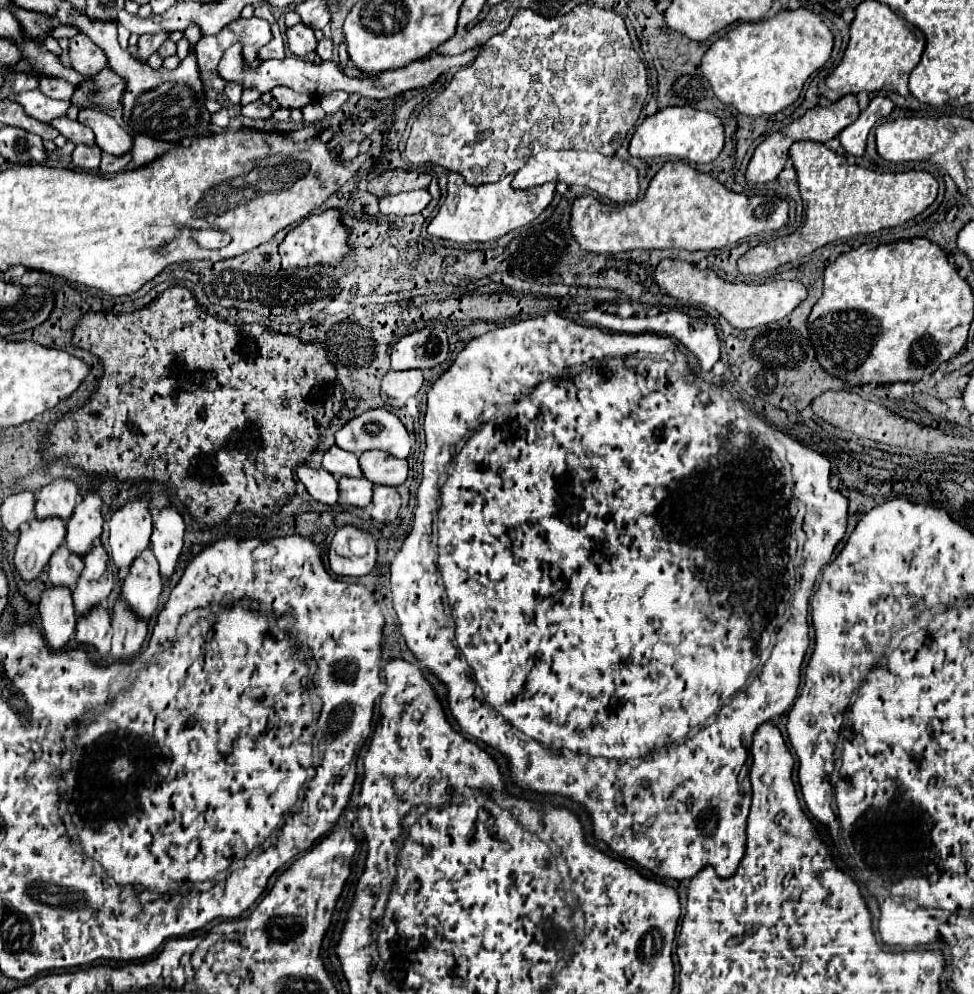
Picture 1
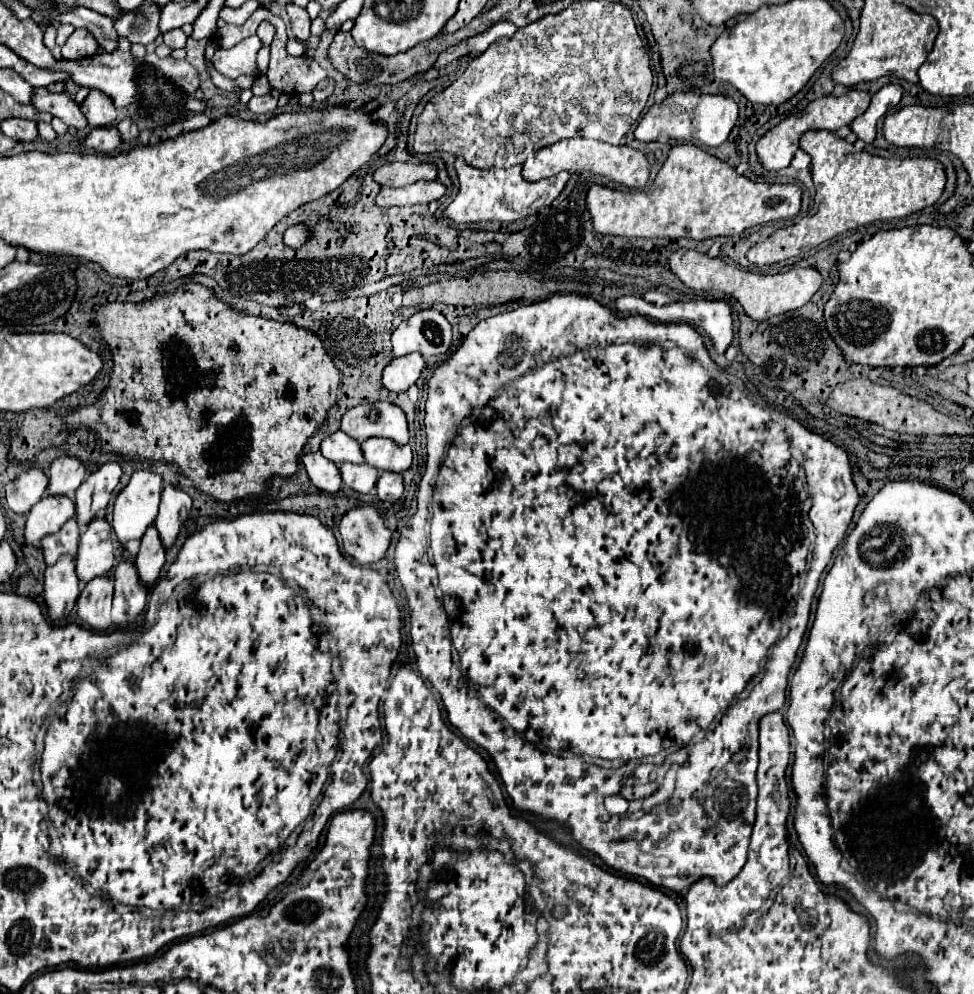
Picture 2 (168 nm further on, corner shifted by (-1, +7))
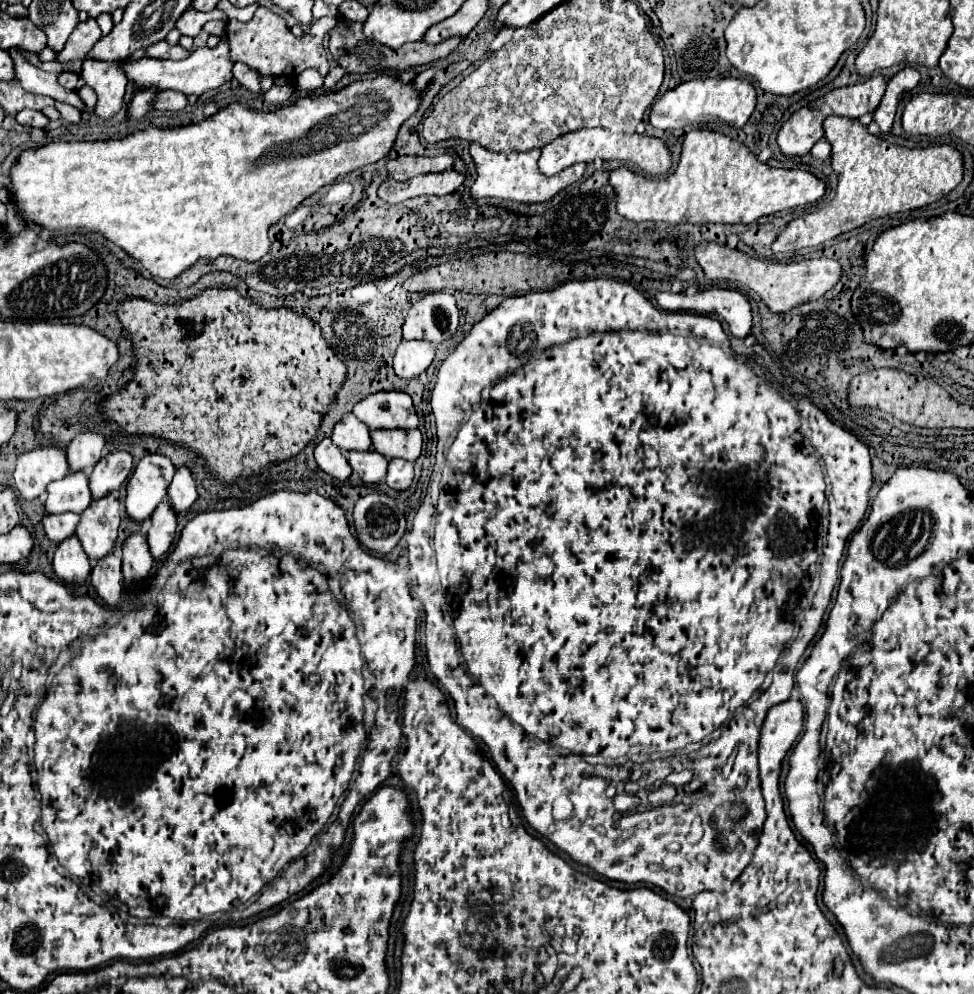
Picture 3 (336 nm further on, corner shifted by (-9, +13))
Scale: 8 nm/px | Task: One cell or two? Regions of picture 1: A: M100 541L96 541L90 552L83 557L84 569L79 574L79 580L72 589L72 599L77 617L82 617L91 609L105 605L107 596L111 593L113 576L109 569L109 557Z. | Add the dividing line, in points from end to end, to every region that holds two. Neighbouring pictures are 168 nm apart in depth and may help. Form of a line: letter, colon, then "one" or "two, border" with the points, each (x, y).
A: one

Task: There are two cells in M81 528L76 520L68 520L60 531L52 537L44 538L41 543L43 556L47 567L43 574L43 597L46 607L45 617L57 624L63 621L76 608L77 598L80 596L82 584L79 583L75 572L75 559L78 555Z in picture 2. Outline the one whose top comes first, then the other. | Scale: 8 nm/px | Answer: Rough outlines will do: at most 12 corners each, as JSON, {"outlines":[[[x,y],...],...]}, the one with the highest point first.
{"outlines":[[[68,520],[41,543],[47,566],[64,556],[76,559],[81,528]],[[64,556],[43,574],[45,617],[76,608],[82,584]]]}

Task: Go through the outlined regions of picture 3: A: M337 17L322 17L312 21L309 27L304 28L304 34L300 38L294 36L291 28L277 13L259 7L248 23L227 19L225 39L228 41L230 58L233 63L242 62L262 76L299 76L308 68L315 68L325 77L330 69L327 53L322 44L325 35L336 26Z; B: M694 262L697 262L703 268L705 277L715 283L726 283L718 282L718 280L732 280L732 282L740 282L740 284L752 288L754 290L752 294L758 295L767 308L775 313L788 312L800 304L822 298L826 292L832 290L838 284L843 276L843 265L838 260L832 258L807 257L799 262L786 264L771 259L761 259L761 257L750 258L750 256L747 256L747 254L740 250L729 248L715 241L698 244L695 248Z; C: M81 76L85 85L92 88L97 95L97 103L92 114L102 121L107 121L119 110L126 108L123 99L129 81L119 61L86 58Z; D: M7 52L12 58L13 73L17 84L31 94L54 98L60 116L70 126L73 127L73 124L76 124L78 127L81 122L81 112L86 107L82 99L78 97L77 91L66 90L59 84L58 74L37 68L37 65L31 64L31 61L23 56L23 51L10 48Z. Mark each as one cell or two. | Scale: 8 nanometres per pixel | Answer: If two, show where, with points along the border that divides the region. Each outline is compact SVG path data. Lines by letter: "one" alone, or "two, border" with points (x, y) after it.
A: one
B: one
C: one
D: two, border (56, 101), (64, 101), (74, 105), (81, 111)

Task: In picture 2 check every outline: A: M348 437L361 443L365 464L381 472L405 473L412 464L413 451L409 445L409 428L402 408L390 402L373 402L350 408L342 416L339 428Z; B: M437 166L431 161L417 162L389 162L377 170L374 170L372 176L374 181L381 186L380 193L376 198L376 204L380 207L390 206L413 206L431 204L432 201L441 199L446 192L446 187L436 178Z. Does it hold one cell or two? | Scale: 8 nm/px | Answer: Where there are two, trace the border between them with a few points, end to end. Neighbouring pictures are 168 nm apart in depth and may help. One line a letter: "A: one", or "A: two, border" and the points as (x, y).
A: two, border (361, 443), (368, 437), (383, 436), (390, 437), (400, 444), (408, 444)
B: two, border (435, 179), (423, 178), (405, 185), (395, 187), (384, 185), (381, 187)

